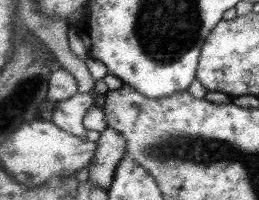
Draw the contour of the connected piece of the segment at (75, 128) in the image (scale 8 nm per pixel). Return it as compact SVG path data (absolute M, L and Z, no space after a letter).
M79 91L70 99L58 102L53 109L51 121L60 129L86 138L87 129L83 126L83 117L90 107L94 106L92 95L79 93Z

